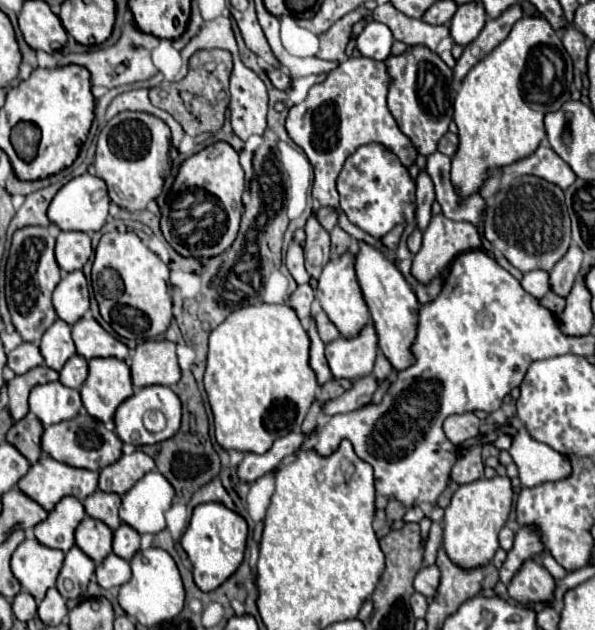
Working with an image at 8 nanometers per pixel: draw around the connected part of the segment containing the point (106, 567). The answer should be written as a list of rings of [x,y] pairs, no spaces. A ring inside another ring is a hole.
[[[109,554],[95,570],[95,576],[97,576],[97,582],[101,588],[119,588],[121,584],[125,584],[125,580],[129,580],[131,572],[129,572],[129,562],[115,556],[115,554]]]

